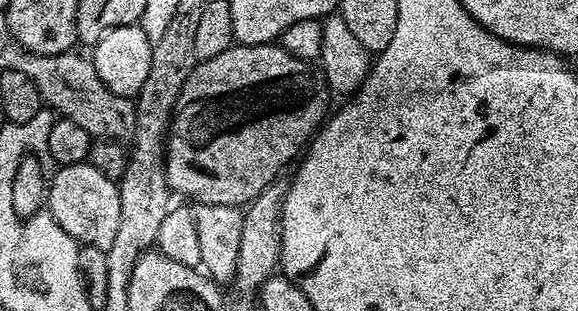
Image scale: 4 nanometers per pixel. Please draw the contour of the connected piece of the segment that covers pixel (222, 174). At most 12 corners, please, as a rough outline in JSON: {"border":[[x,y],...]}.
{"border":[[276,42],[199,61],[169,189],[248,205],[305,151],[330,89]]}

